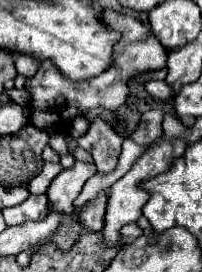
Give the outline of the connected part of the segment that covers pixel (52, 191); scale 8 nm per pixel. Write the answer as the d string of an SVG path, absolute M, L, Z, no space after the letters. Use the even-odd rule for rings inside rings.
M77 160L71 168L61 170L51 186L47 188L47 198L49 202L55 206L55 210L63 210L63 212L71 212L71 202L79 196L83 184L97 172L95 164L87 164Z

